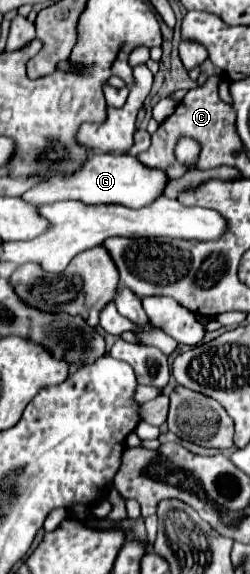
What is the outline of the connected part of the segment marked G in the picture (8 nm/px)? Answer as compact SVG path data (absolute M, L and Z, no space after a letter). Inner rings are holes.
M95 153L83 169L79 169L73 175L67 177L53 177L47 181L41 181L37 187L29 189L23 199L29 203L55 203L55 201L67 201L67 199L79 199L83 203L121 203L127 207L143 207L147 203L153 203L159 199L171 179L167 179L165 171L143 167L137 157L129 153Z

